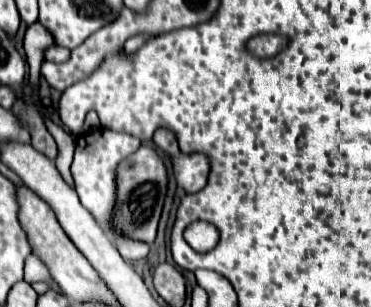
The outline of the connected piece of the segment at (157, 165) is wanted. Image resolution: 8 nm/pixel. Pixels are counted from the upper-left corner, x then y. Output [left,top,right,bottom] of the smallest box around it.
[115,146,169,244]

